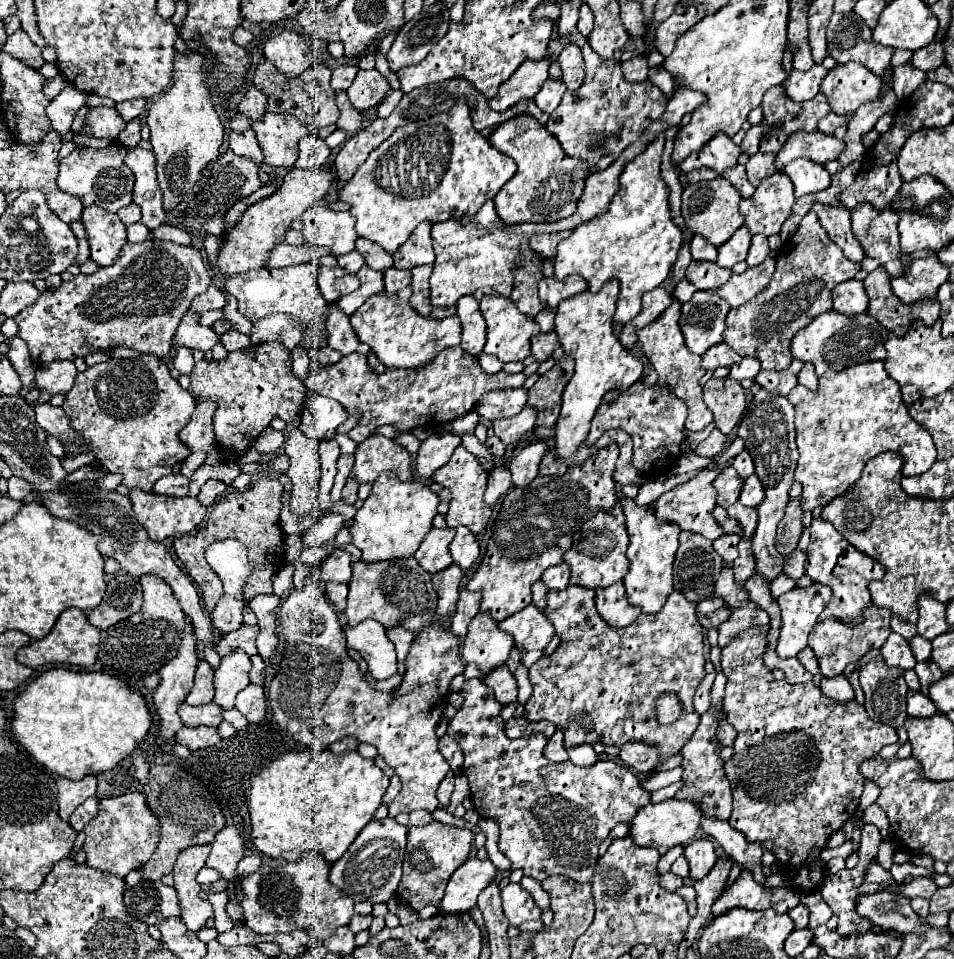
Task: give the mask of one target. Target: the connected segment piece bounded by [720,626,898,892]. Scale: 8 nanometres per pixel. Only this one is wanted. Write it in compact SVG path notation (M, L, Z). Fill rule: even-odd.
M752 626L752 628L746 628L742 632L738 632L730 644L726 648L722 648L722 672L728 676L728 684L726 684L726 694L724 694L724 714L726 714L726 720L738 730L738 738L736 738L736 744L734 744L734 756L732 760L726 762L726 776L732 784L732 792L734 792L734 810L732 810L732 818L730 818L730 826L740 830L748 842L764 842L764 840L770 840L774 844L774 854L778 858L778 864L782 868L782 874L786 874L790 880L792 880L792 890L798 890L798 892L814 892L818 890L820 882L824 880L824 874L826 874L826 866L818 860L818 852L822 852L824 844L828 842L830 834L840 830L844 826L844 822L852 820L854 818L854 812L858 810L858 804L860 804L860 796L862 796L862 786L864 786L864 778L860 776L860 764L868 758L872 758L874 754L878 754L884 746L888 744L896 744L898 742L898 734L896 734L896 728L892 726L886 726L886 724L880 724L880 722L874 722L868 718L866 710L862 704L858 704L856 700L850 700L850 702L838 702L838 700L832 700L828 696L822 694L822 690L814 684L814 682L806 682L806 684L788 684L784 680L774 680L772 672L768 668L764 668L764 662L762 662L762 654L764 654L764 644L766 644L766 634L768 634L768 626Z

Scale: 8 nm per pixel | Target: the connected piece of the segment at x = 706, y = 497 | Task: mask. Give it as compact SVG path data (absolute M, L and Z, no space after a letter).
M704 468L696 478L684 482L684 484L678 484L676 488L672 488L670 492L662 494L656 502L654 502L654 510L656 510L656 516L658 520L668 520L668 522L676 522L680 526L680 530L688 530L688 532L696 532L696 534L702 534L710 540L716 540L720 538L724 532L720 528L720 524L714 520L712 516L712 510L716 506L716 492L714 492L714 486L712 482L716 480L720 472L718 470L712 470L712 468Z

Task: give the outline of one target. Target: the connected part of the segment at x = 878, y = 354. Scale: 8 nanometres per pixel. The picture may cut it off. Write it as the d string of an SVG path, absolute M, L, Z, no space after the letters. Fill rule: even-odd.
M828 310L816 316L806 328L796 332L790 352L796 360L812 362L816 368L816 374L822 376L826 370L842 370L870 360L884 360L886 340L888 340L888 330L866 312L846 316L846 314L838 314L836 310Z

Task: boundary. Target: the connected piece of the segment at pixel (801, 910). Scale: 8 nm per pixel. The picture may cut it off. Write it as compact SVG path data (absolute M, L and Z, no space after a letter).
M798 904L796 908L792 908L790 912L788 912L788 916L794 920L794 924L796 924L796 928L804 928L804 926L808 926L808 908L804 906L804 904Z

